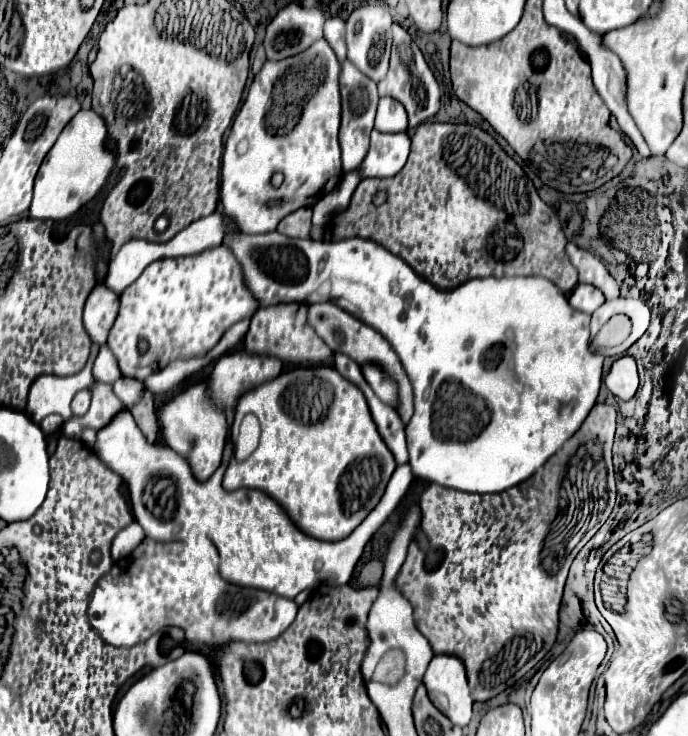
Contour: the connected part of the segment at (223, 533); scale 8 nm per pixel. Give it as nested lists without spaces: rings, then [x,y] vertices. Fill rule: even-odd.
[[[122,408],[122,412],[118,412],[112,422],[108,422],[104,428],[98,430],[94,452],[108,468],[116,470],[116,474],[120,474],[128,484],[134,518],[144,528],[148,538],[156,542],[178,541],[188,546],[196,544],[200,548],[208,546],[212,552],[216,550],[219,560],[218,572],[226,582],[276,592],[278,596],[284,596],[284,598],[296,598],[302,590],[316,590],[322,584],[344,585],[334,580],[320,582],[320,572],[316,572],[316,564],[320,564],[320,552],[324,552],[324,542],[302,534],[270,496],[266,496],[260,490],[248,490],[248,488],[226,492],[220,486],[220,473],[225,472],[233,454],[231,440],[226,442],[222,463],[214,476],[206,482],[196,482],[186,458],[182,458],[176,452],[162,452],[162,446],[158,444],[148,444],[144,434],[140,434],[140,428],[132,412],[128,408]]]

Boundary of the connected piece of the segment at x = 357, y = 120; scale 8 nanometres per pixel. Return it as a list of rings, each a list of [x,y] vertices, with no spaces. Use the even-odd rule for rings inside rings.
[[[352,62],[342,64],[340,74],[340,94],[342,94],[342,126],[340,126],[340,148],[342,148],[342,170],[352,172],[360,168],[364,162],[364,156],[368,154],[368,140],[370,132],[374,128],[376,118],[376,106],[378,106],[378,92],[376,82],[368,80]]]

